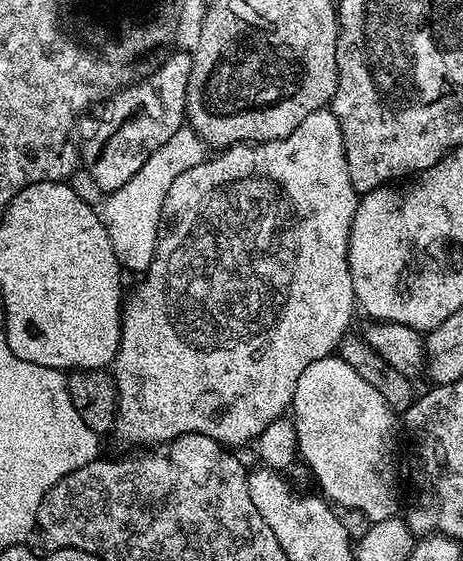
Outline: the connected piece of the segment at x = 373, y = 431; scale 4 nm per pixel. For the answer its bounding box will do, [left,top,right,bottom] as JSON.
[291,355,399,522]

